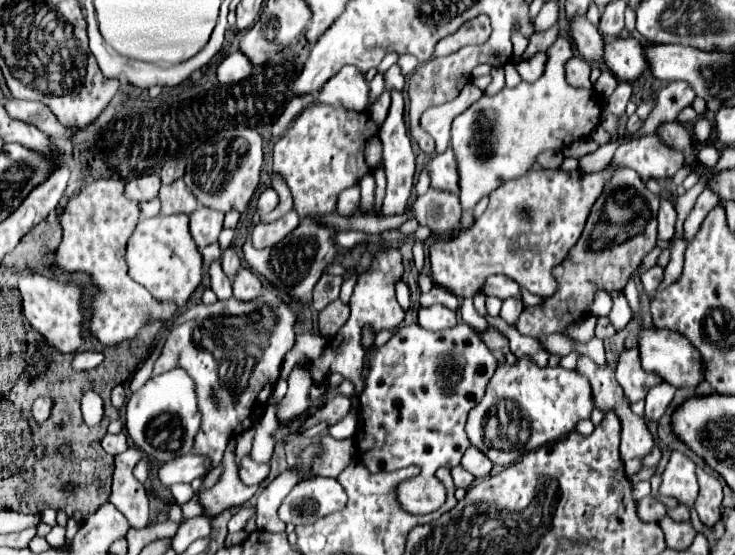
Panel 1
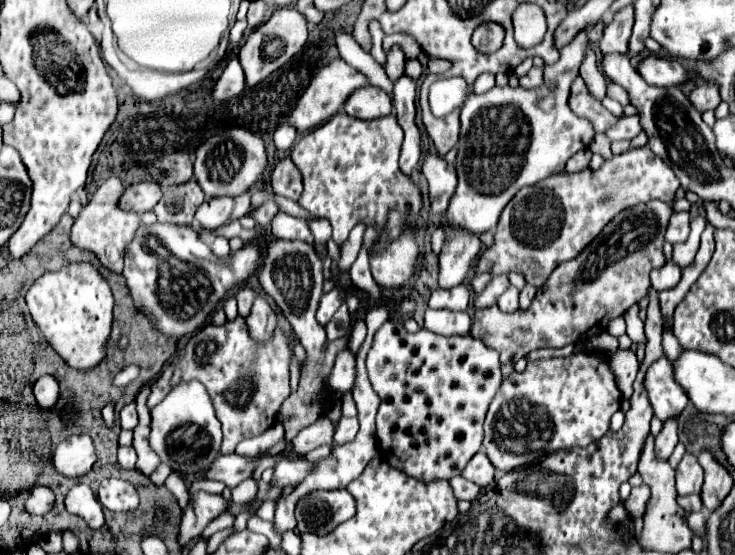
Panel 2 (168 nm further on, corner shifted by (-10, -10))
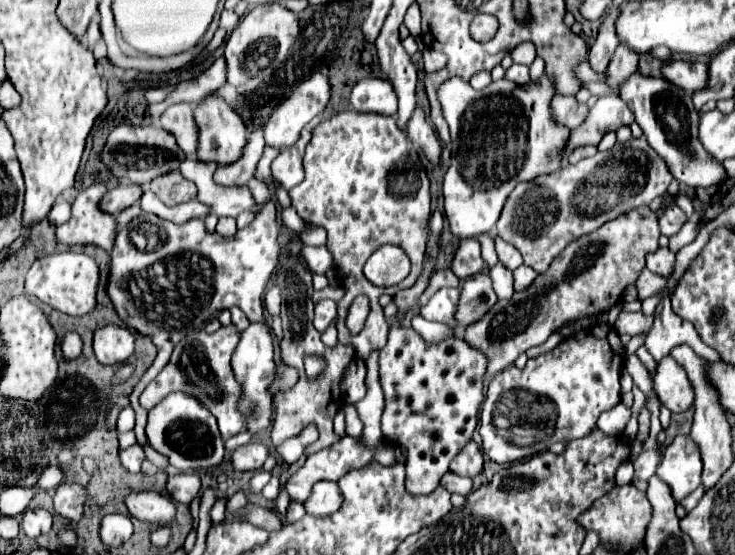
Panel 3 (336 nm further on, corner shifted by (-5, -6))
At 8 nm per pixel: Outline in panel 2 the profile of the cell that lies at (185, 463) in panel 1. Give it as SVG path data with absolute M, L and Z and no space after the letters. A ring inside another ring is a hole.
M226 454L226 456L218 456L216 464L212 464L206 472L204 478L208 480L220 480L224 482L228 488L238 486L240 482L244 482L246 478L250 478L254 474L254 470L258 468L258 458L250 458L250 456L240 456L240 454Z

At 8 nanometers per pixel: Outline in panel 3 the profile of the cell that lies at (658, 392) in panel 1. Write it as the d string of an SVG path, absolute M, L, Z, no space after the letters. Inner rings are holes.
M643 450L639 454L639 458L633 462L633 466L635 466L635 478L649 480L655 474L659 462L661 462L661 452L659 450Z

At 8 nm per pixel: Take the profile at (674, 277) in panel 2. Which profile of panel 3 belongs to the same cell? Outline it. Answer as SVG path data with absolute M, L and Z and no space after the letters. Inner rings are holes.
M659 248L647 256L647 268L663 278L669 278L675 268L675 254L669 248Z

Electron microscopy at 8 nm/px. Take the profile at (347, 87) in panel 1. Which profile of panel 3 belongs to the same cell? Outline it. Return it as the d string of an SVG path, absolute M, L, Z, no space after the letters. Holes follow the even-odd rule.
M363 78L351 90L351 108L357 112L375 112L393 116L397 112L397 96L385 78Z

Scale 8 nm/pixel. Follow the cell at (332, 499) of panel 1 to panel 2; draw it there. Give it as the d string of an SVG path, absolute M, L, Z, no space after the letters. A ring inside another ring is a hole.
M314 490L296 506L300 532L328 534L356 514L356 502L348 490Z

